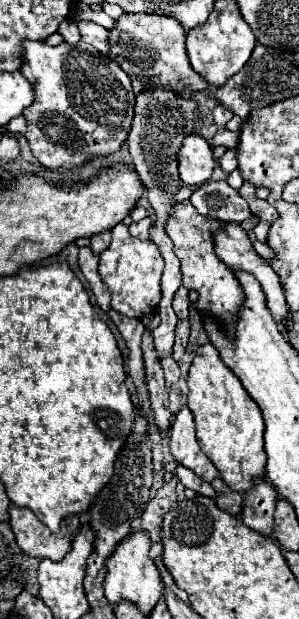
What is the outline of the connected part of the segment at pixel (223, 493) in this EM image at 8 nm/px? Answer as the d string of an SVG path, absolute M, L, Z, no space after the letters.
M216 478L212 482L212 488L216 490L216 504L220 510L226 510L228 514L232 516L240 516L240 510L242 510L242 494L228 488L228 484L222 480L222 478Z

